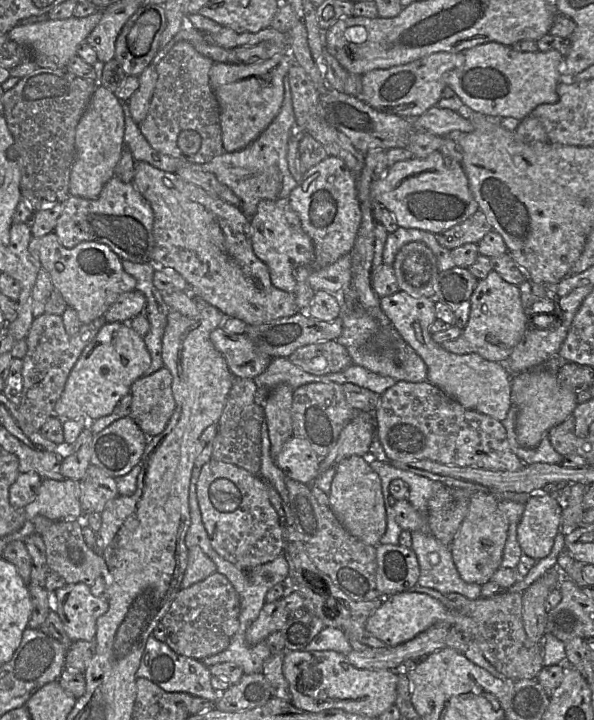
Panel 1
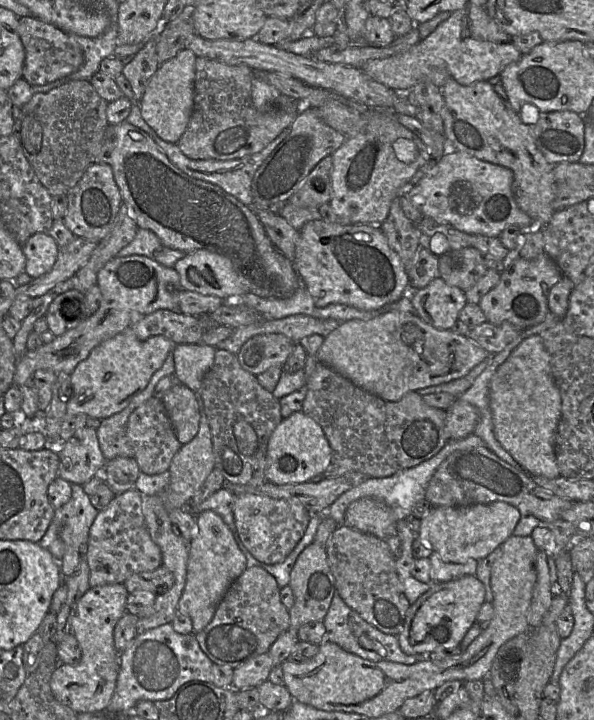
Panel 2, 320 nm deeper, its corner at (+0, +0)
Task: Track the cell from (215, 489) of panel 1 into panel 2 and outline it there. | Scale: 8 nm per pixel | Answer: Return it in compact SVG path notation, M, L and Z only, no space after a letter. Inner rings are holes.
M265 495L235 496L233 516L237 534L245 548L258 561L277 564L293 551L310 522L310 514L298 499L274 499Z

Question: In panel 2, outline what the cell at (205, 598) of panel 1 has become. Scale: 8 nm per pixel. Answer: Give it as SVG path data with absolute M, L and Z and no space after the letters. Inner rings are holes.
M252 566L231 583L211 622L194 634L213 663L235 669L249 659L267 653L278 636L289 627L289 611L281 602L275 577L263 568Z

